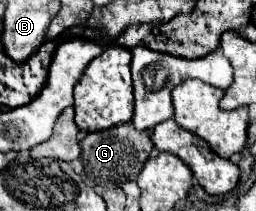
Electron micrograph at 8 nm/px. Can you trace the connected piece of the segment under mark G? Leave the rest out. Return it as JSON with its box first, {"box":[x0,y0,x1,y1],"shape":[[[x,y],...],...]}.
{"box":[80,123,154,189],"shape":[[[132,123],[116,125],[106,131],[98,131],[98,133],[88,133],[86,139],[80,141],[80,147],[82,147],[80,159],[84,163],[86,175],[94,181],[94,185],[100,185],[104,189],[120,187],[126,181],[136,179],[150,151],[154,149],[150,135],[152,131],[136,131]]]}

